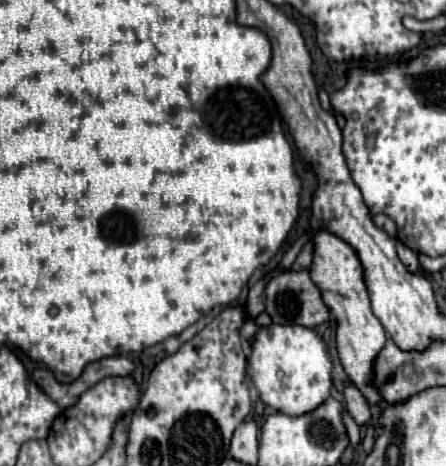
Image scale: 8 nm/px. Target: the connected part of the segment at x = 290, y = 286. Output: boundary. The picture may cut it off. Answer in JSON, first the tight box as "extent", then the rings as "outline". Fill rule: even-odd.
{"extent":[264,269,330,327],"outline":[[[308,269],[280,273],[266,285],[264,297],[266,297],[266,313],[272,317],[272,323],[316,327],[330,319],[330,309],[326,307],[322,293],[318,291],[318,285],[312,281]]]}

